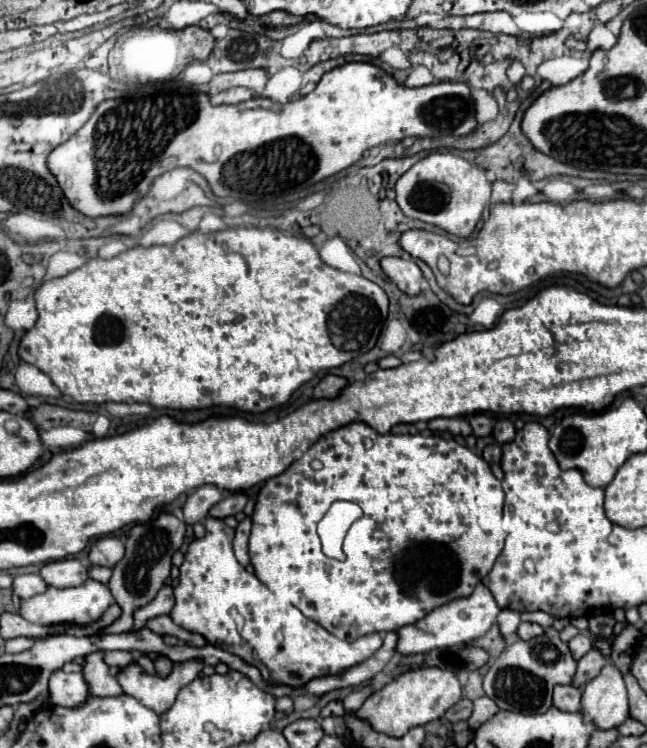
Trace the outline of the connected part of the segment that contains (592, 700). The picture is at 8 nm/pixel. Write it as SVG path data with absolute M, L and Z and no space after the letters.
M606 664L582 692L582 714L598 728L618 728L628 718L628 696L622 674L616 666Z

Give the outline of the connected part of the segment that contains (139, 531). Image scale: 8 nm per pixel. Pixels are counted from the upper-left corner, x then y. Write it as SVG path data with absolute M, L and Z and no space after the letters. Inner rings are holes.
M160 514L158 518L144 522L144 524L136 524L130 530L130 536L126 542L126 556L114 566L112 578L108 582L114 602L122 608L122 614L116 622L112 622L108 628L100 630L98 634L108 634L108 632L120 634L120 632L128 632L132 628L134 610L150 604L156 598L158 590L168 580L170 568L172 568L172 554L182 546L184 532L186 532L186 524L172 514Z

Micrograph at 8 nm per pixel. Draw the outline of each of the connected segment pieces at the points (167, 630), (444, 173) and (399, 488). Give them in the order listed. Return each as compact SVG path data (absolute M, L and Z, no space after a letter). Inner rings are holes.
M156 616L156 618L148 620L148 622L146 622L146 626L148 626L152 632L160 634L160 636L170 634L170 636L176 636L176 638L180 638L180 640L184 640L184 642L194 644L194 646L204 646L204 644L206 644L206 640L204 640L202 636L186 632L184 628L180 628L178 624L174 624L170 616Z
M432 152L398 178L396 202L406 216L434 224L448 234L468 238L490 200L490 190L492 184L486 180L482 168L452 152Z
M352 422L324 434L286 472L266 480L260 488L248 542L250 562L258 580L274 594L288 598L304 616L316 620L336 638L354 642L372 632L384 634L416 624L432 608L470 596L504 548L502 506L504 490L500 480L480 456L456 440L422 434L376 434L368 424ZM366 438L372 440L370 446L364 446ZM314 462L320 462L320 468L314 468ZM336 500L356 502L364 512L346 534L346 560L342 562L322 554L316 534L318 520ZM434 544L444 544L448 550L434 548Z

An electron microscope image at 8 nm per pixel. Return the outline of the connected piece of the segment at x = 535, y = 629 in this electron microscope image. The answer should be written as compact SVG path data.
M522 622L522 624L518 626L516 634L518 634L520 640L530 640L530 638L534 638L534 636L544 634L544 628L538 626L538 624L532 624L532 622Z

